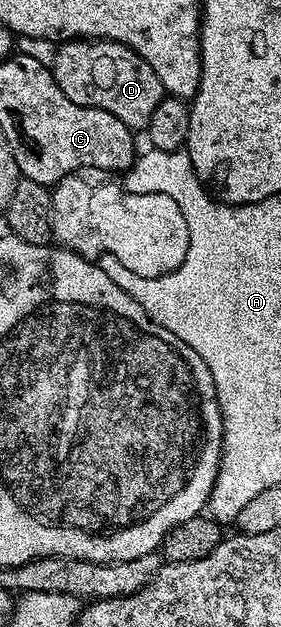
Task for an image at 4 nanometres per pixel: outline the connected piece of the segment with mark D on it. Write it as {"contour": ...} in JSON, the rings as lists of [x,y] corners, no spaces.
{"contour":[[[68,39],[54,49],[54,80],[60,85],[60,93],[76,105],[92,109],[104,109],[112,113],[135,133],[145,132],[152,112],[164,97],[160,77],[152,73],[152,65],[140,57],[128,45],[114,43],[110,39]]]}

